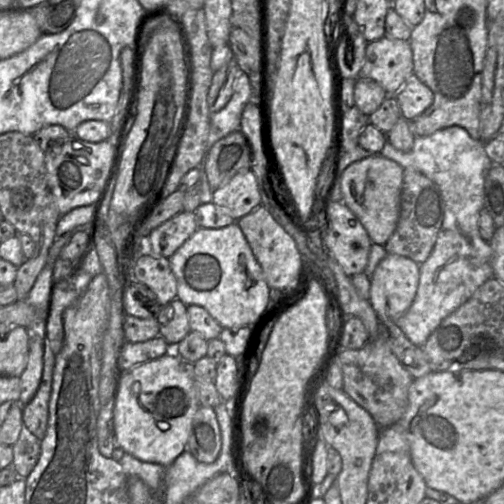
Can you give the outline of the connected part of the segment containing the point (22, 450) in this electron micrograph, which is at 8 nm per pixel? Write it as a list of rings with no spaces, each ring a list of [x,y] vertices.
[[[23,424],[20,435],[12,446],[12,465],[18,477],[26,478],[37,464],[41,451],[41,440]]]

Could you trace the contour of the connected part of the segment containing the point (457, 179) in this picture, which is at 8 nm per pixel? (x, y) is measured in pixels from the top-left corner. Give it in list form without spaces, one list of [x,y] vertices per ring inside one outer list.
[[[456,125],[443,128],[429,136],[415,137],[410,152],[402,152],[387,141],[379,154],[394,160],[404,169],[415,169],[427,176],[438,185],[445,203],[444,219],[434,248],[429,257],[420,264],[419,284],[414,301],[395,321],[414,345],[423,347],[443,319],[465,303],[484,282],[494,277],[492,248],[479,232],[480,213],[484,208],[484,182],[486,172],[493,163],[492,155],[484,142],[473,139],[464,128]]]

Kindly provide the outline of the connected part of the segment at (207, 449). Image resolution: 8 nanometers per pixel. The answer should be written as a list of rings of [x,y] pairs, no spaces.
[[[200,406],[191,425],[187,449],[201,463],[214,462],[221,450],[221,431],[213,407]]]

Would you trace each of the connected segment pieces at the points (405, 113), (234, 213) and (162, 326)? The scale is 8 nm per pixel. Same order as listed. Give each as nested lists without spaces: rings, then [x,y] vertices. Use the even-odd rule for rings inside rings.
[[[412,74],[402,89],[395,95],[401,116],[413,120],[429,108],[434,100],[433,92],[419,78]]]
[[[240,171],[226,185],[213,191],[212,202],[229,213],[236,221],[260,206],[261,195],[253,171]]]
[[[178,298],[162,306],[156,319],[159,323],[159,335],[171,347],[175,347],[191,331],[187,305]]]

